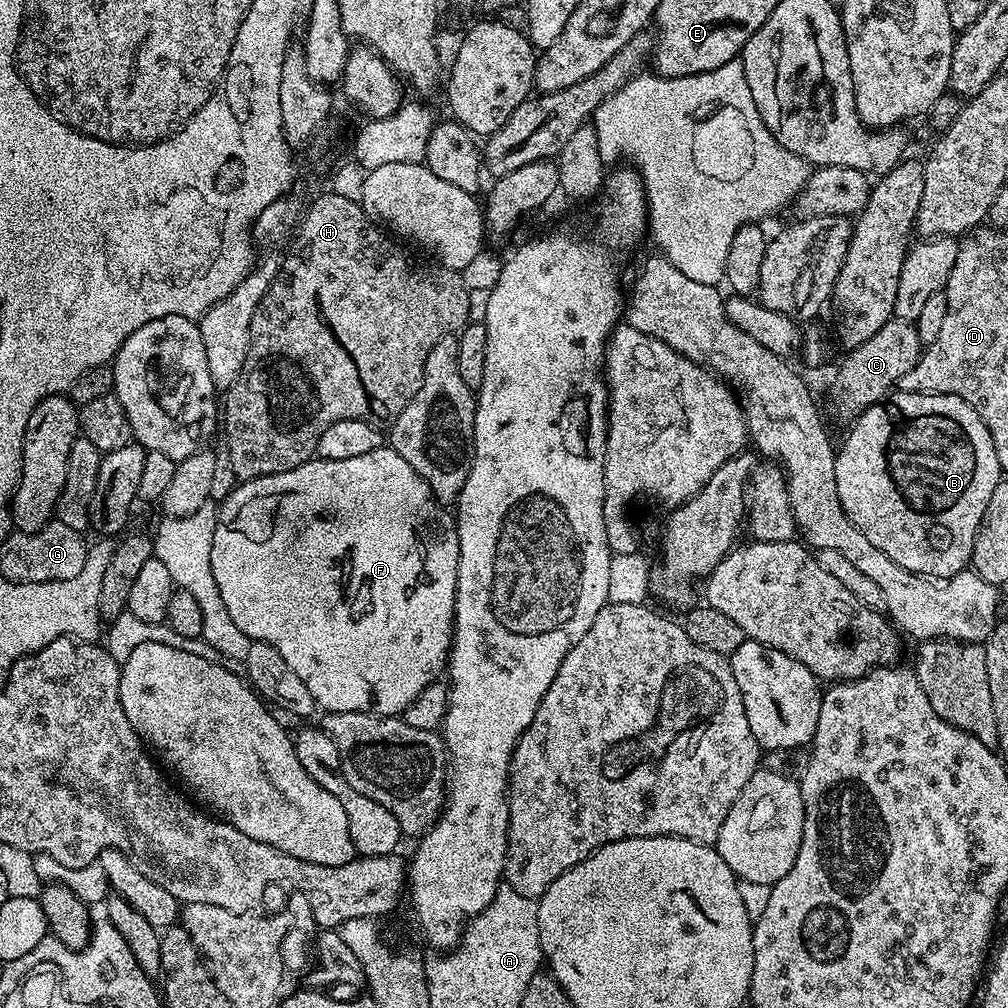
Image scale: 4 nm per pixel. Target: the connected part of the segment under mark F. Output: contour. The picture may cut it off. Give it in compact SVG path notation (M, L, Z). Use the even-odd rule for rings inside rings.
M390 446L370 450L370 454L361 454L359 458L342 458L341 460L313 458L294 470L245 480L235 486L237 488L225 498L224 505L222 503L219 505L214 526L214 546L210 546L210 570L214 570L214 582L218 582L222 602L226 602L226 614L234 618L238 630L242 630L242 634L249 636L253 642L261 640L274 646L278 654L286 658L286 666L290 666L290 670L294 670L294 674L298 674L298 678L306 682L306 690L310 690L310 694L324 712L370 712L373 716L400 716L406 710L406 706L410 706L410 702L414 702L414 698L422 694L424 687L433 683L439 677L436 676L439 672L441 675L445 671L448 652L452 648L452 626L456 622L456 587L458 586L458 530L453 513L437 502L430 486L420 477L418 470L414 470L414 466L410 466L410 462L406 462L406 458L402 458L402 454L398 454Z

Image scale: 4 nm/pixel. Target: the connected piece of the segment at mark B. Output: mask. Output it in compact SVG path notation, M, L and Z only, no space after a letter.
M893 391L891 395L864 409L855 417L852 429L844 440L844 445L839 445L834 466L834 478L838 482L838 498L842 502L842 510L854 522L866 538L870 538L873 546L878 546L886 558L894 558L898 566L910 570L919 576L931 576L933 578L947 578L965 571L969 567L972 551L974 550L974 538L978 534L978 526L982 522L982 514L986 514L986 502L990 502L990 493L994 486L1002 479L1002 469L998 462L998 454L994 442L990 438L990 430L986 430L986 422L967 402L957 396L938 396L935 392L902 392Z

